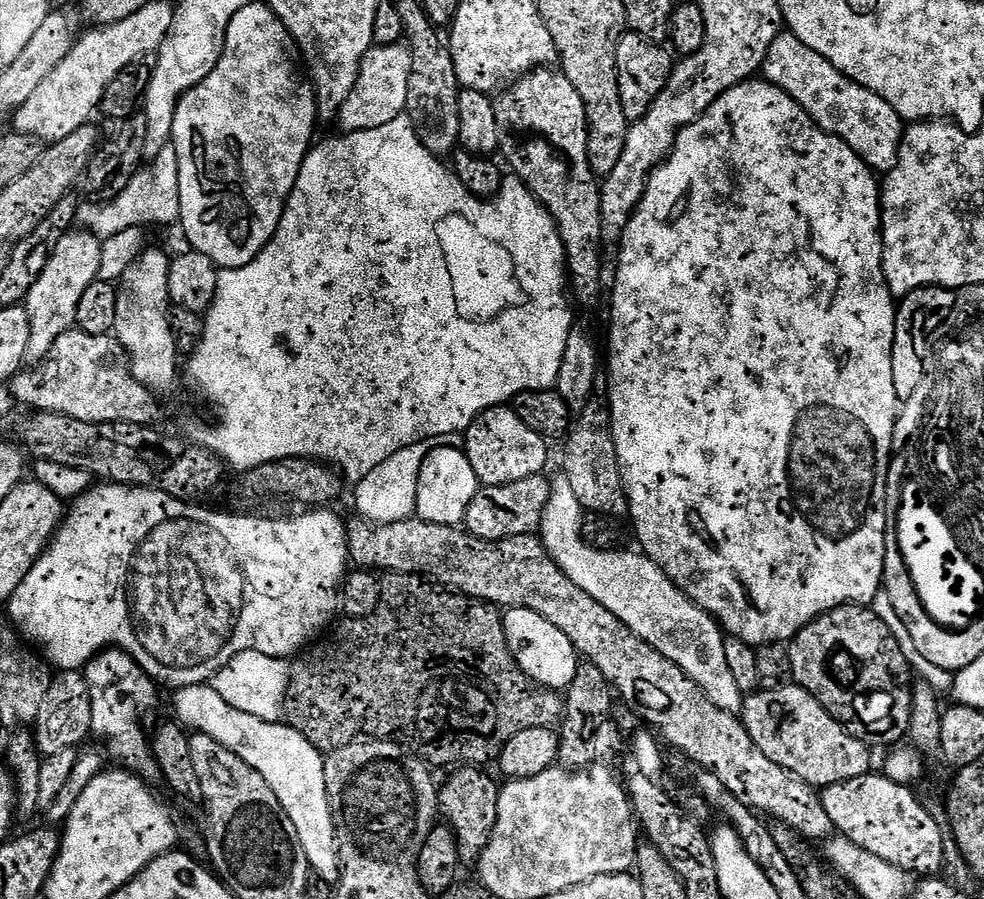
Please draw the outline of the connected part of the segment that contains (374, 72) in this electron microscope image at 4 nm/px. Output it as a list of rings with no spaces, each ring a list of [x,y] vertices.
[[[404,42],[369,48],[360,59],[360,73],[354,82],[354,90],[350,90],[350,98],[346,98],[338,113],[338,121],[345,133],[381,128],[386,122],[401,119],[406,106],[411,61],[412,49]]]

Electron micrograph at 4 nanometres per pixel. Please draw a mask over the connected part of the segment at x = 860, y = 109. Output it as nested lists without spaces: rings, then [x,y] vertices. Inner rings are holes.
[[[781,31],[780,35],[774,38],[763,62],[762,72],[769,82],[777,84],[783,92],[790,94],[790,98],[797,100],[821,128],[831,129],[840,139],[845,140],[850,150],[854,150],[854,154],[865,160],[873,172],[887,174],[896,164],[900,153],[900,141],[904,139],[905,130],[899,114],[881,96],[866,90],[861,84],[855,84],[850,77],[843,76],[830,61],[822,58],[822,54],[810,50],[810,46],[806,46],[791,32]]]

